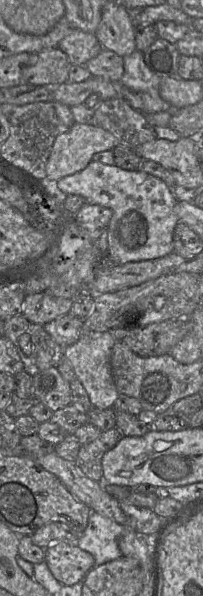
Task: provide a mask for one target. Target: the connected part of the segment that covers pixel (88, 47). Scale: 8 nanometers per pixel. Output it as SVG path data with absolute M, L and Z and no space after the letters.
M73 29L58 44L72 65L85 65L96 57L103 47L94 33Z

